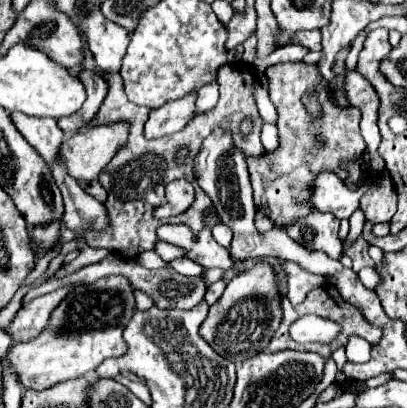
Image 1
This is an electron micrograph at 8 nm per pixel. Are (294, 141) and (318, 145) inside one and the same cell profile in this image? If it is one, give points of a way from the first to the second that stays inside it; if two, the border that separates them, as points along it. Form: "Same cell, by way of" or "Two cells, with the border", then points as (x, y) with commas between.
Same cell, by way of (306, 142)

